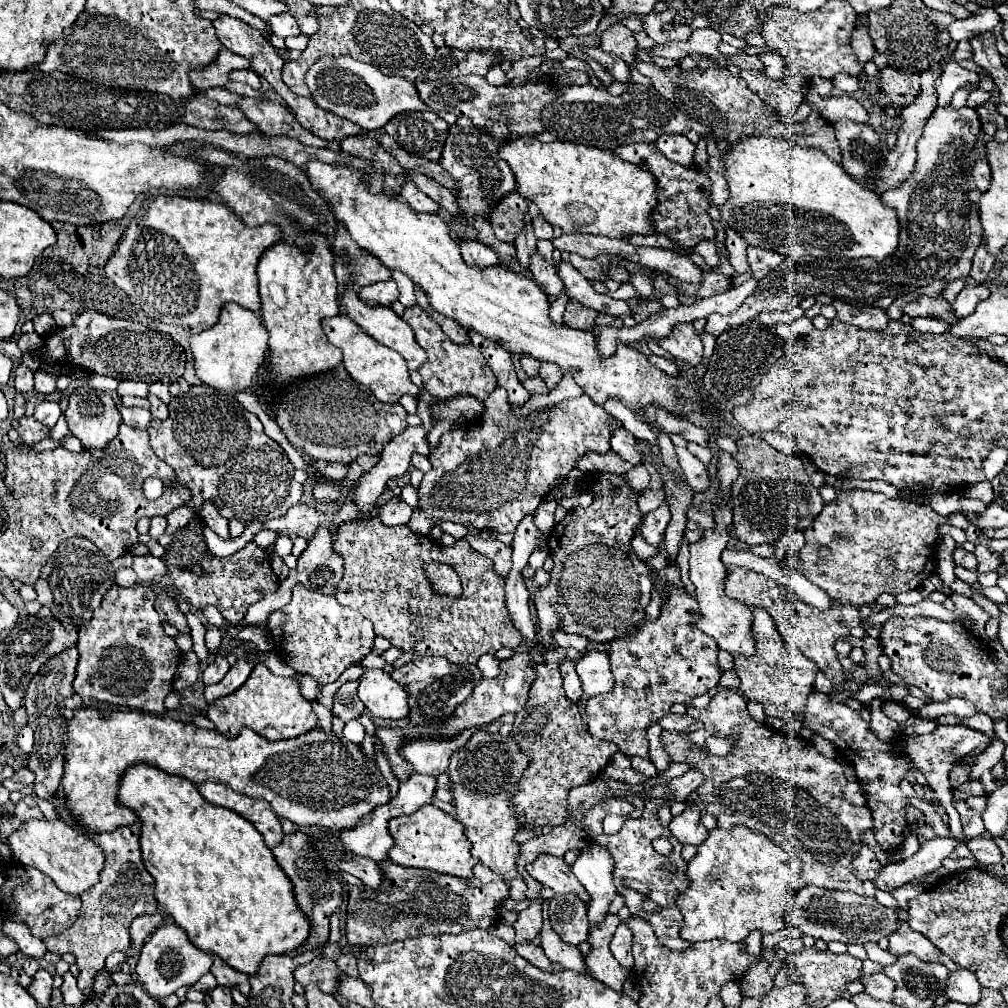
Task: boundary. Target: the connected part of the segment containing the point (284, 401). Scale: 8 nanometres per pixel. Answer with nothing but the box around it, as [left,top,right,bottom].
[266,366,406,464]

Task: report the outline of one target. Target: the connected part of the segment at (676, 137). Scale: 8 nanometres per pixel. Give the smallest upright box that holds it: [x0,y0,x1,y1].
[656,134,696,168]

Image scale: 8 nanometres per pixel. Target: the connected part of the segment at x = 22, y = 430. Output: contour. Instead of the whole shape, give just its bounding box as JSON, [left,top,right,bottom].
[16,416,50,446]

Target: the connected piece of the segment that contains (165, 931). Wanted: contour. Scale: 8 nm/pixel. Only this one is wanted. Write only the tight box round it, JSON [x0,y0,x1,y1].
[136,924,212,1000]

